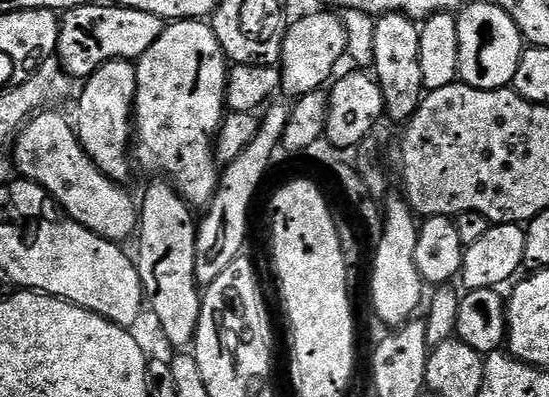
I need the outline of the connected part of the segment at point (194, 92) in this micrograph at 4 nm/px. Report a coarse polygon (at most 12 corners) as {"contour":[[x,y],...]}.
{"contour":[[203,20],[137,59],[138,169],[219,189],[229,59]]}

